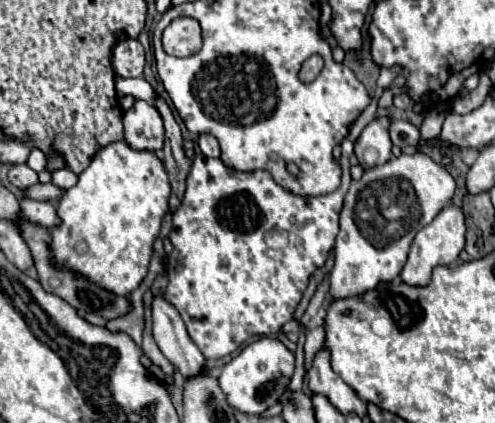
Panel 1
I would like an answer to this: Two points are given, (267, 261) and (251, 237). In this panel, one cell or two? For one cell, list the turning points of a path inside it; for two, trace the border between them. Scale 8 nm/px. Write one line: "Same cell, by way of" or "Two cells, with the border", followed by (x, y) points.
Same cell, by way of (261, 259)

